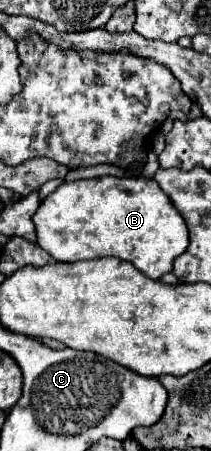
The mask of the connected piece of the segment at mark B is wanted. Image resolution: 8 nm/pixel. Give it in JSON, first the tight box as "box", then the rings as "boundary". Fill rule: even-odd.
{"box":[34,176,188,280],"boundary":[[[100,176],[90,180],[76,180],[60,184],[38,208],[34,214],[38,244],[58,262],[78,262],[102,256],[116,256],[120,260],[132,262],[138,270],[142,270],[152,280],[160,280],[164,274],[172,272],[174,258],[186,252],[188,226],[172,200],[162,192],[156,180],[152,178],[116,178],[116,176]]]}

